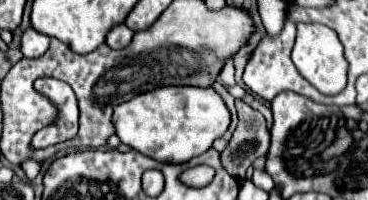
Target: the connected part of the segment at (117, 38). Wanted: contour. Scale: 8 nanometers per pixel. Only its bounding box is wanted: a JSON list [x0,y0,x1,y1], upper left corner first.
[106,24,134,48]

